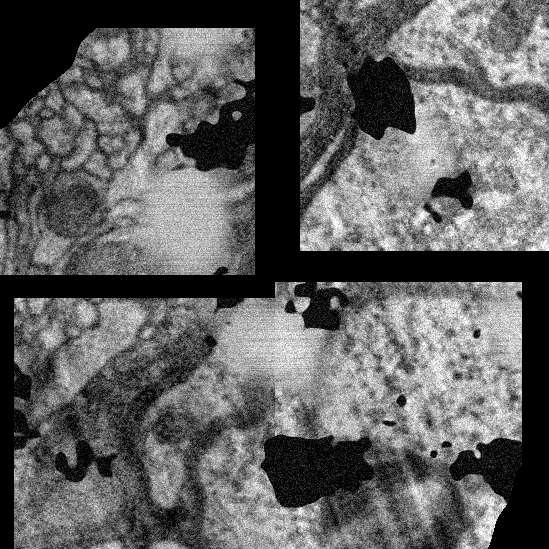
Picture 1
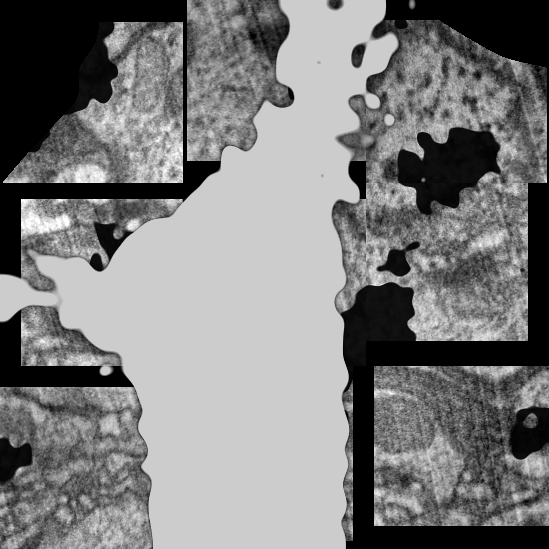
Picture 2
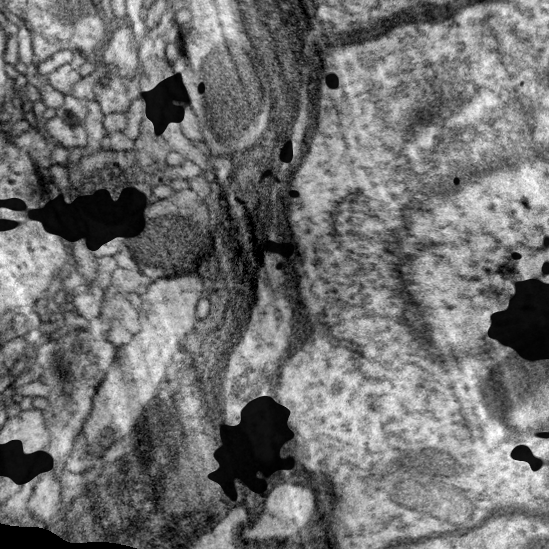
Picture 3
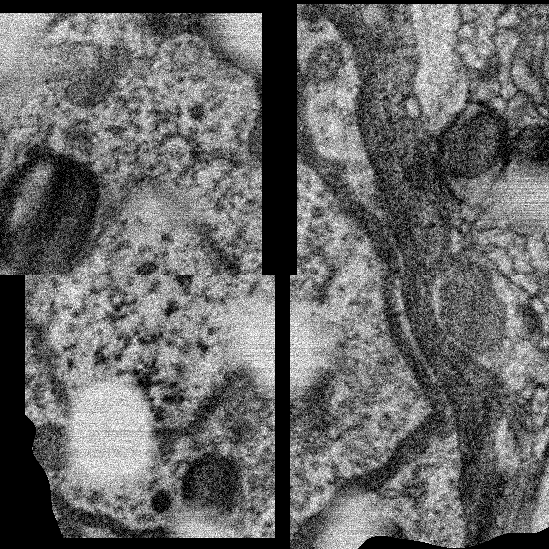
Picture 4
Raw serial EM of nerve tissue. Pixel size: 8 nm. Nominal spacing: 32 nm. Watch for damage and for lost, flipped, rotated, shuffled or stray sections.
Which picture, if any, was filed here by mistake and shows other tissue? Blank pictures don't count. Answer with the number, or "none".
none

